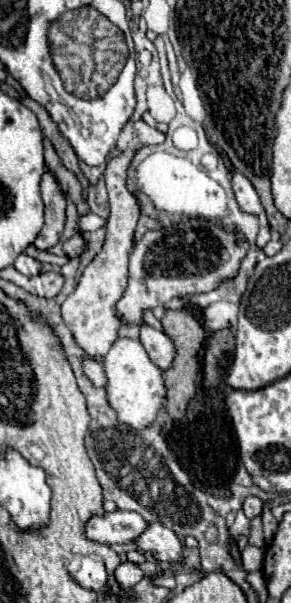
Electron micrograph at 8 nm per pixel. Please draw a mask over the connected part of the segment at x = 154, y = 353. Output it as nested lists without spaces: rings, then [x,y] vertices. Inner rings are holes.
[[[142,324],[140,326],[140,344],[146,348],[150,360],[166,370],[170,364],[172,364],[172,358],[174,358],[174,344],[172,340],[162,332],[162,330],[156,330],[148,324]]]

